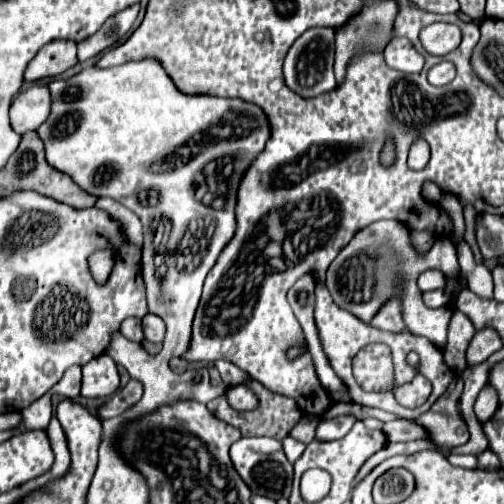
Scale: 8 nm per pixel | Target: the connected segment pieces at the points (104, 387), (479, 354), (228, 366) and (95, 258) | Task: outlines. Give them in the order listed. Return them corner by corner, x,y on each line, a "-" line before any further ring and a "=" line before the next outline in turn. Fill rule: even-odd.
99,355
83,365
83,397
107,397
119,387
117,365
109,355
=
483,327
483,331
477,331
475,337
469,343
467,349
467,365
483,363
489,355
503,349
503,341
495,335
493,327
=
225,360
216,361
214,366
219,369
219,373
225,385
227,385
227,383
237,385
239,381
245,381
245,377
247,377
247,373
243,373
239,367
235,367
233,363
227,363
=
97,251
95,255
91,255
89,265
91,265
91,273
93,273
93,277
95,277
97,283
107,281
107,277
111,273
111,267
113,267
111,253
109,251

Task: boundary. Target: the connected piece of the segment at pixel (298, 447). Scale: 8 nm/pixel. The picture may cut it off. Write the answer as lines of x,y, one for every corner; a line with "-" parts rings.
285,437
285,439
283,439
283,449
285,449
287,459
291,459
291,463
293,463
293,461
297,461
299,455
305,451
305,445
299,443
299,441
295,441
295,439
291,439
291,437

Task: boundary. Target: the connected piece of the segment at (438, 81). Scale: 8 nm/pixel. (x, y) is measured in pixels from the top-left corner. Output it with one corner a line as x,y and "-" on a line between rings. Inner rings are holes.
441,61
429,71
429,83
435,87
447,85
449,81
453,81
453,77
455,77
455,65
449,61

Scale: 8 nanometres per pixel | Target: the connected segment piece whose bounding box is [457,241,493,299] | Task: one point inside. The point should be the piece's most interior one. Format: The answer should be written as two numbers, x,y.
479,280

